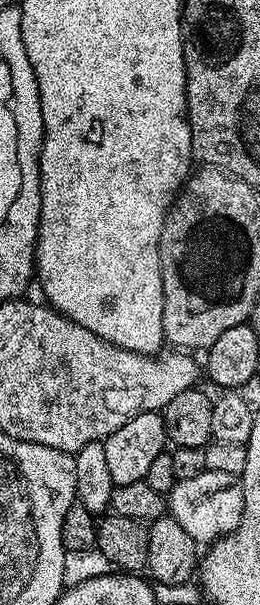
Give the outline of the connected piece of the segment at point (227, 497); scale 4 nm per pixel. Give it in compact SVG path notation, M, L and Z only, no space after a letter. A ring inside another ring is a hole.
M204 470L190 480L176 482L166 495L166 506L170 517L178 520L197 544L211 544L238 528L244 511L244 488L231 474Z

